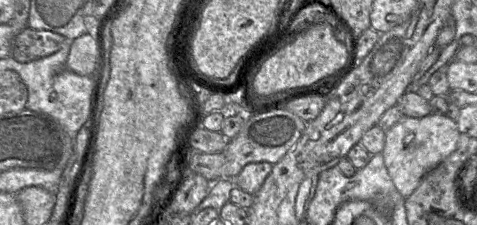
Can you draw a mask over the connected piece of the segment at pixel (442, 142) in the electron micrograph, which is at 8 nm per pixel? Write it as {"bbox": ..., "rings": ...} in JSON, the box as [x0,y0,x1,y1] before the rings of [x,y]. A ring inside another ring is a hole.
{"bbox":[381,114,459,198],"rings":[[[437,114],[420,118],[402,116],[385,131],[385,145],[381,153],[396,189],[404,198],[409,197],[422,178],[456,149],[459,135],[454,120],[446,115]]]}

